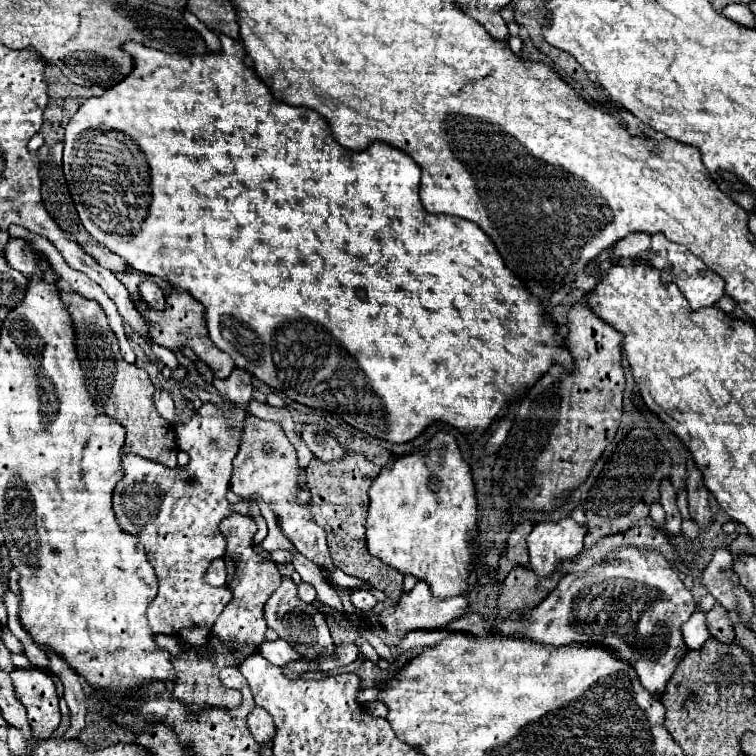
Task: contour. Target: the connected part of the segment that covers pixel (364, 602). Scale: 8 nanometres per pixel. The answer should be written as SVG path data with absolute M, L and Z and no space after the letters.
M356 589L356 591L352 593L350 601L352 601L352 605L354 605L356 609L360 609L360 611L370 611L370 609L378 603L376 597L374 597L370 591L364 591L364 589Z

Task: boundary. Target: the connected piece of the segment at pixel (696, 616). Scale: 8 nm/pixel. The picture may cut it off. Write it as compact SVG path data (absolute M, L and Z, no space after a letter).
M694 611L692 617L682 625L684 641L688 649L700 649L706 639L710 639L708 623L706 623L706 611Z

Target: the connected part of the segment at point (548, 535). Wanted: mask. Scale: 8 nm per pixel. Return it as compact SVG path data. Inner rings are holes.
M572 517L560 521L542 521L536 523L528 535L530 567L540 577L552 575L562 561L574 559L582 551L586 527L576 523Z

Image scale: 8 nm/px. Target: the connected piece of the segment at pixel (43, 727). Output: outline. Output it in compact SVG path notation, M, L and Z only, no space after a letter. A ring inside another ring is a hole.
M26 709L32 731L40 737L48 737L60 725L60 709Z

